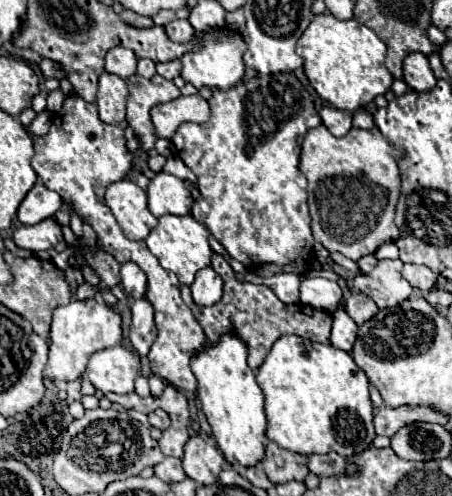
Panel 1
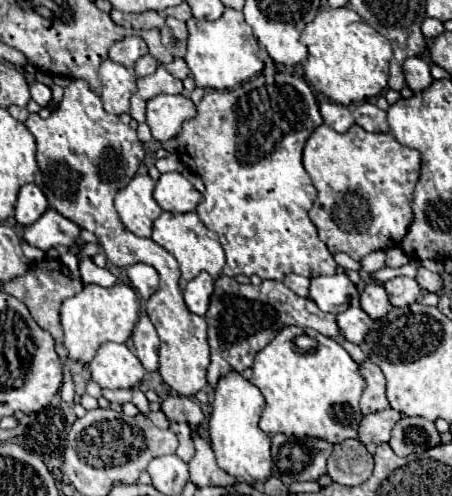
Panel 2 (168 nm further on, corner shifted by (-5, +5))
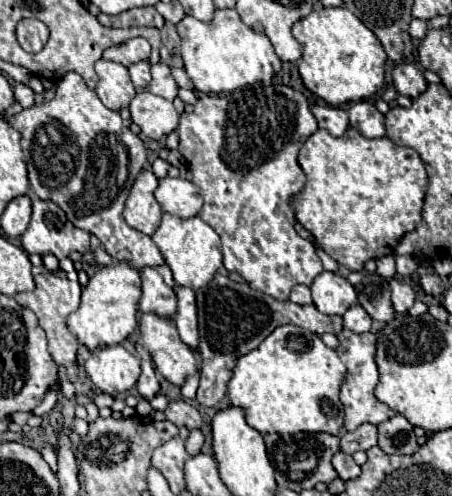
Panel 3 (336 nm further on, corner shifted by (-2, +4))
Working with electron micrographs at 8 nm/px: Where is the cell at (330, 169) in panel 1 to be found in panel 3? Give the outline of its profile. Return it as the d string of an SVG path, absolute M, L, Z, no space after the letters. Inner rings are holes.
M317 129L299 151L299 165L307 177L303 191L291 197L295 219L315 237L327 255L349 271L363 271L365 261L379 259L395 251L399 239L413 231L421 221L425 191L429 185L425 165L415 149L399 147L389 137L367 139L355 129L333 137L327 129Z

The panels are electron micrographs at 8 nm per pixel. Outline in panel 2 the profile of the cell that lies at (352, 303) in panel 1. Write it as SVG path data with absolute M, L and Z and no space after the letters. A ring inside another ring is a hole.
M368 282L366 288L362 290L360 294L360 306L362 310L372 318L372 320L378 320L382 316L388 314L388 310L392 308L390 302L388 302L388 296L382 288L382 284L376 284L376 282Z

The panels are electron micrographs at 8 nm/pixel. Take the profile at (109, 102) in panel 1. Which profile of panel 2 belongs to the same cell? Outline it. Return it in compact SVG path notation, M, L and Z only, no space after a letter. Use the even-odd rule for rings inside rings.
M104 60L100 66L100 80L102 80L102 104L108 114L124 114L130 110L130 96L136 92L136 76L112 62Z

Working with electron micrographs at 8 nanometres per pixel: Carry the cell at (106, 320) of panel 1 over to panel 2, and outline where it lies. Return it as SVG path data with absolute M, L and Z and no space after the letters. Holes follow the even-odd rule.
M118 282L114 288L102 288L96 284L84 286L84 290L68 300L64 300L60 308L60 322L64 330L64 348L70 360L90 362L100 348L100 344L116 340L126 342L132 334L132 328L138 322L140 304L132 286Z

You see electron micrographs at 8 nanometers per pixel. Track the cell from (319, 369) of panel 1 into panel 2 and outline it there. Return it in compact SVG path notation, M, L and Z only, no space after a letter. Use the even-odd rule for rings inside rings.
M286 326L264 350L256 354L250 382L260 388L266 398L266 408L260 418L260 428L266 434L286 434L294 438L318 438L330 444L344 442L348 438L358 438L358 426L362 422L360 412L360 396L366 388L366 380L358 370L358 364L344 350L344 346L326 338L312 328Z

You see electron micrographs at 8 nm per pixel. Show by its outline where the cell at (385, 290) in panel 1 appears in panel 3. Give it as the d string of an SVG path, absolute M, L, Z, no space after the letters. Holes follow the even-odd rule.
M391 279L389 285L391 285L391 291L393 291L393 307L395 307L395 311L407 313L415 303L415 289L409 283L399 281L399 279Z

